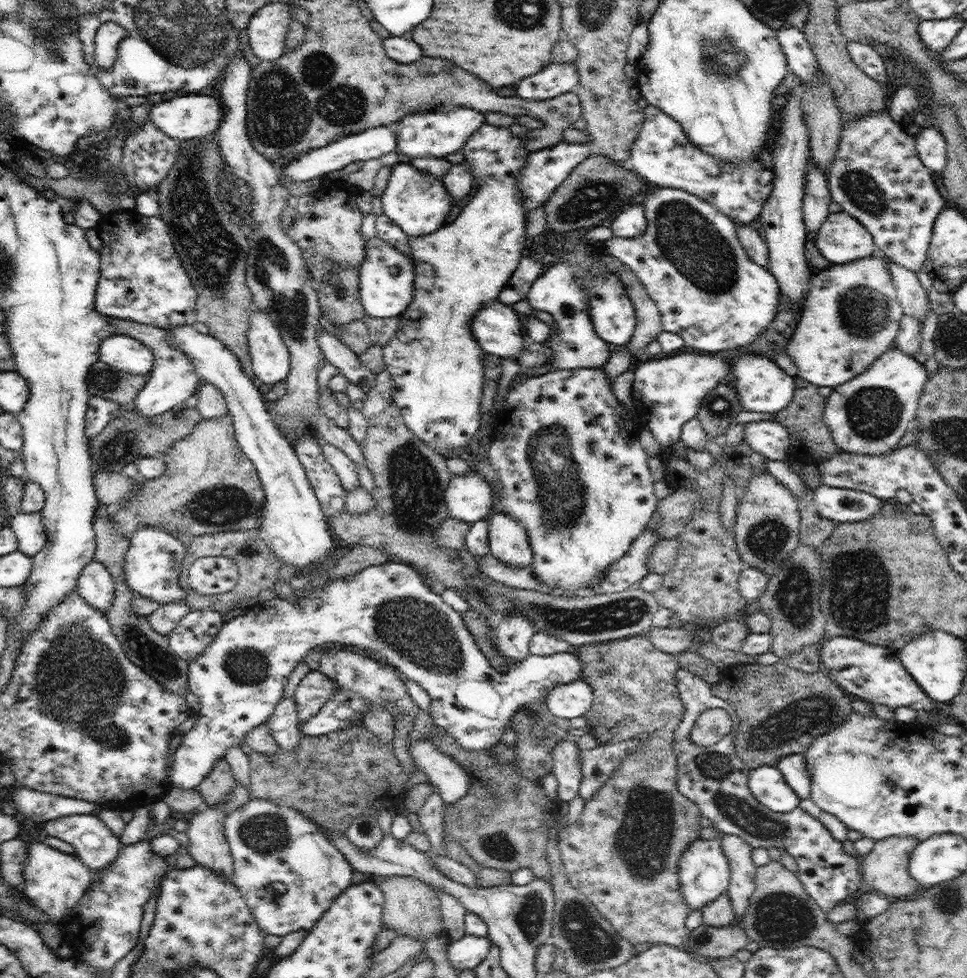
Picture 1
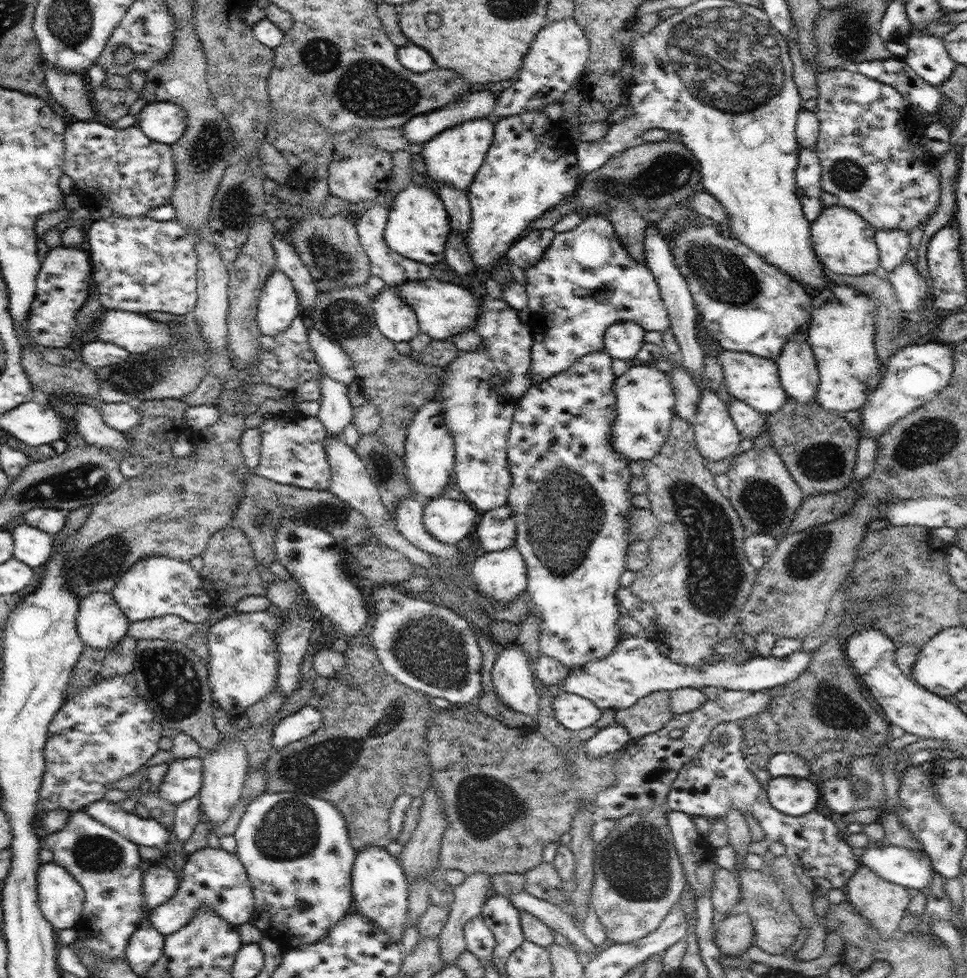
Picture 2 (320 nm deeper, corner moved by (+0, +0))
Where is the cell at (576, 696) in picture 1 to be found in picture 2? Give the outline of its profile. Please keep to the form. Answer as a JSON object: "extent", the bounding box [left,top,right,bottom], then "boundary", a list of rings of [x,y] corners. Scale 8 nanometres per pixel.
{"extent":[553,691,602,733],"boundary":[[[561,691],[553,700],[554,717],[562,726],[574,733],[594,726],[602,713],[602,709],[594,702],[579,694]]]}

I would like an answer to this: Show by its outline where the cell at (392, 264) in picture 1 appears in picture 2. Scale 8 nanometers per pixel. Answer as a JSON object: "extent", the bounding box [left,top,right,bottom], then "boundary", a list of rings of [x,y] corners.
{"extent":[373,286,421,342],"boundary":[[[387,286],[373,299],[374,320],[380,332],[392,342],[410,342],[421,332],[416,313],[408,306],[399,295],[395,287]]]}

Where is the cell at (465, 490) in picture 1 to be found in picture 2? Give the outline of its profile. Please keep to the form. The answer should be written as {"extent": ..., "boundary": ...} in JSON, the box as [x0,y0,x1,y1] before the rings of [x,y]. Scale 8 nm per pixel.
{"extent":[424,496,476,545],"boundary":[[[440,496],[424,502],[426,530],[442,544],[462,545],[476,522],[476,508],[467,500]]]}

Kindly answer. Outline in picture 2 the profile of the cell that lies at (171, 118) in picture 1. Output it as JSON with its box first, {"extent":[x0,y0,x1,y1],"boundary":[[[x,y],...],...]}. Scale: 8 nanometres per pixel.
{"extent":[136,101,188,145],"boundary":[[[165,101],[147,103],[139,114],[136,126],[150,140],[172,145],[184,135],[188,117],[178,104]]]}

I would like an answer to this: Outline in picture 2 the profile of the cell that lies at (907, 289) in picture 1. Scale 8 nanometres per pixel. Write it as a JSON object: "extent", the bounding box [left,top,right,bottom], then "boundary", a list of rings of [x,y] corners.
{"extent":[875,229,910,273],"boundary":[[[878,229],[875,242],[879,249],[879,265],[889,273],[905,260],[910,248],[910,236],[904,229]]]}

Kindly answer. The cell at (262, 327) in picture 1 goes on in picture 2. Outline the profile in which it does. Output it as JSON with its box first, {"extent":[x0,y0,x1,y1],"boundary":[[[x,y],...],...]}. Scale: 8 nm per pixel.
{"extent":[257,268,300,335],"boundary":[[[278,268],[266,279],[258,299],[257,323],[262,335],[286,330],[298,315],[300,301],[293,282]]]}

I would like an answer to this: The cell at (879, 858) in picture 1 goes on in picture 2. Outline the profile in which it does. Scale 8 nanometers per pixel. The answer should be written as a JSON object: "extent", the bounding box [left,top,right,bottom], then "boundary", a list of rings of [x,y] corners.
{"extent":[846,864,912,938],"boundary":[[[861,864],[860,869],[847,882],[848,894],[846,900],[864,917],[882,938],[898,937],[900,920],[907,914],[912,897],[906,887],[896,885],[880,878],[875,872],[870,871],[866,865]]]}

